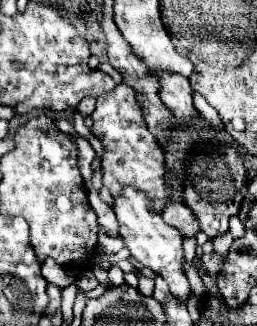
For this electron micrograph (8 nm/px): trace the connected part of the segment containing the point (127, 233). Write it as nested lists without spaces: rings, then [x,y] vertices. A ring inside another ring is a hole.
[[[127,186],[127,190],[123,190],[123,194],[113,198],[111,210],[117,216],[119,236],[123,238],[125,246],[131,250],[131,256],[137,258],[143,266],[151,268],[155,274],[161,274],[165,278],[165,282],[169,284],[173,296],[187,300],[187,296],[191,294],[191,288],[189,288],[187,276],[181,268],[181,260],[183,260],[181,238],[183,236],[173,226],[167,226],[161,220],[161,214],[151,208],[149,194],[143,194],[143,190],[135,190],[133,186]]]

